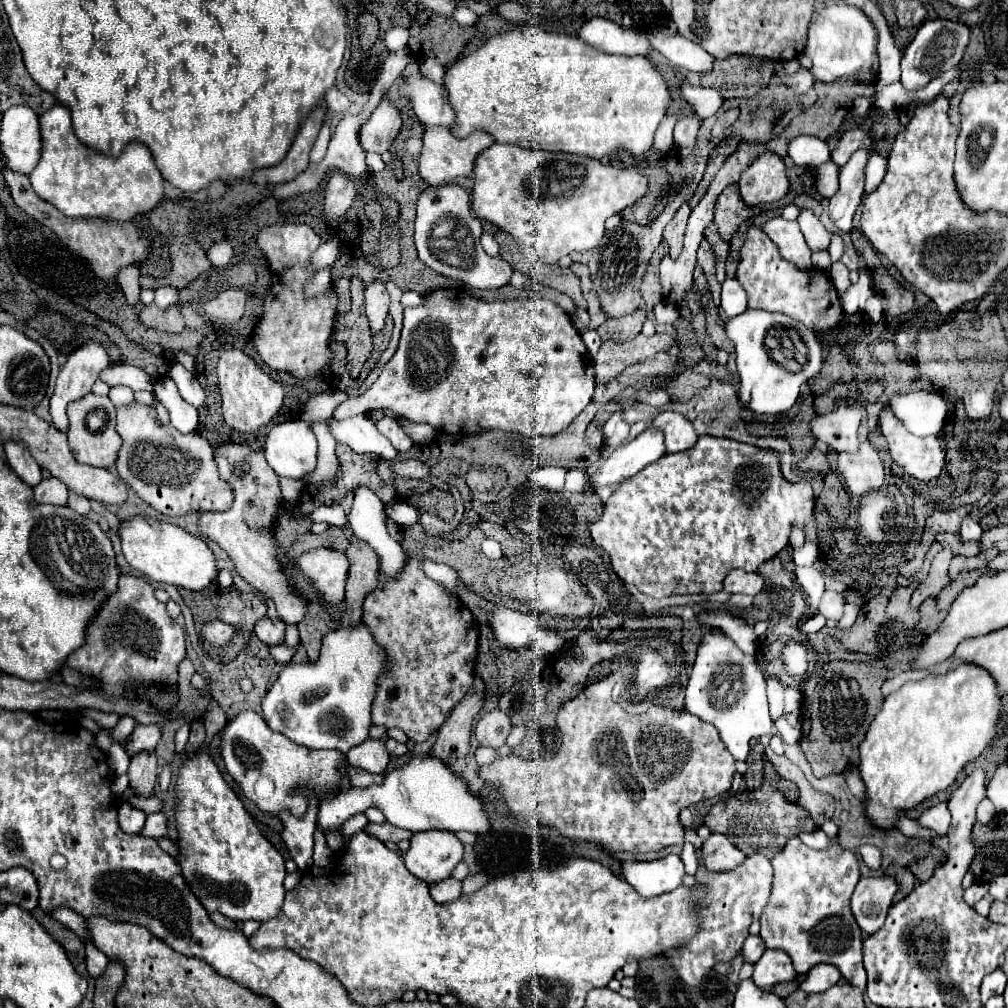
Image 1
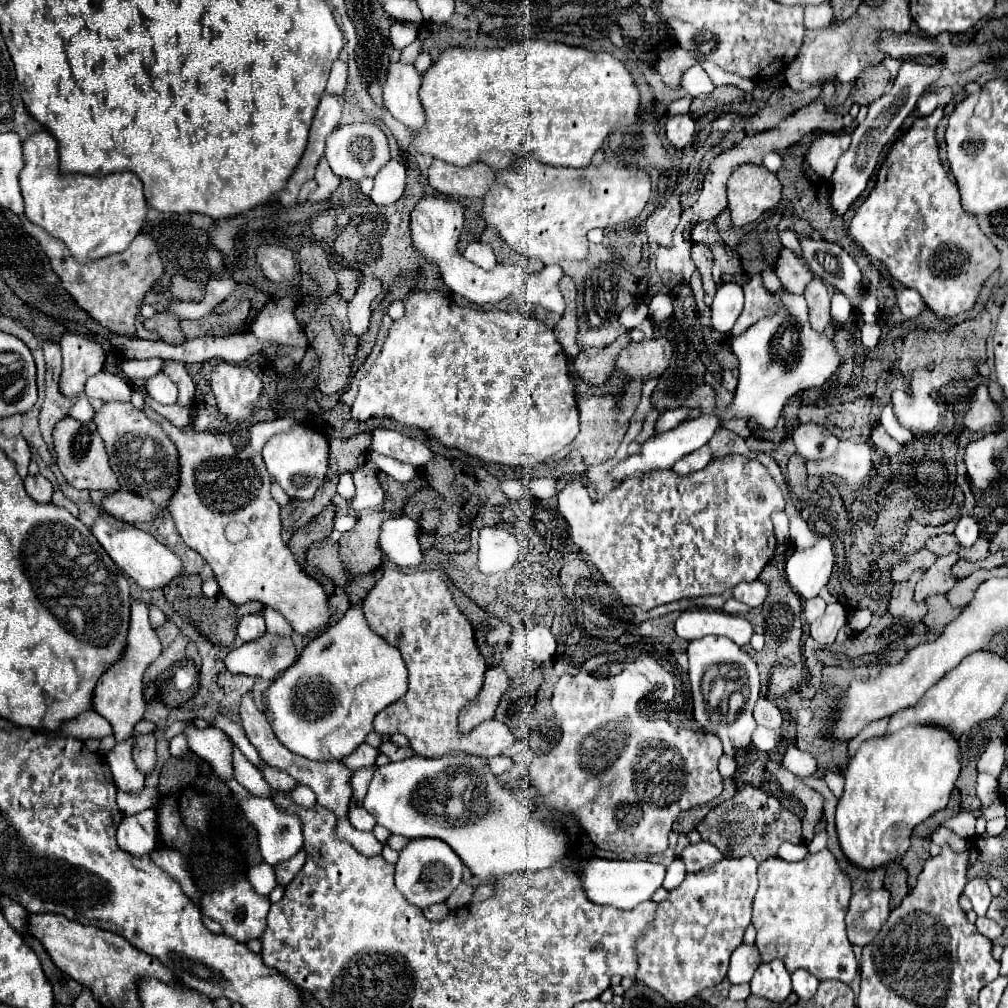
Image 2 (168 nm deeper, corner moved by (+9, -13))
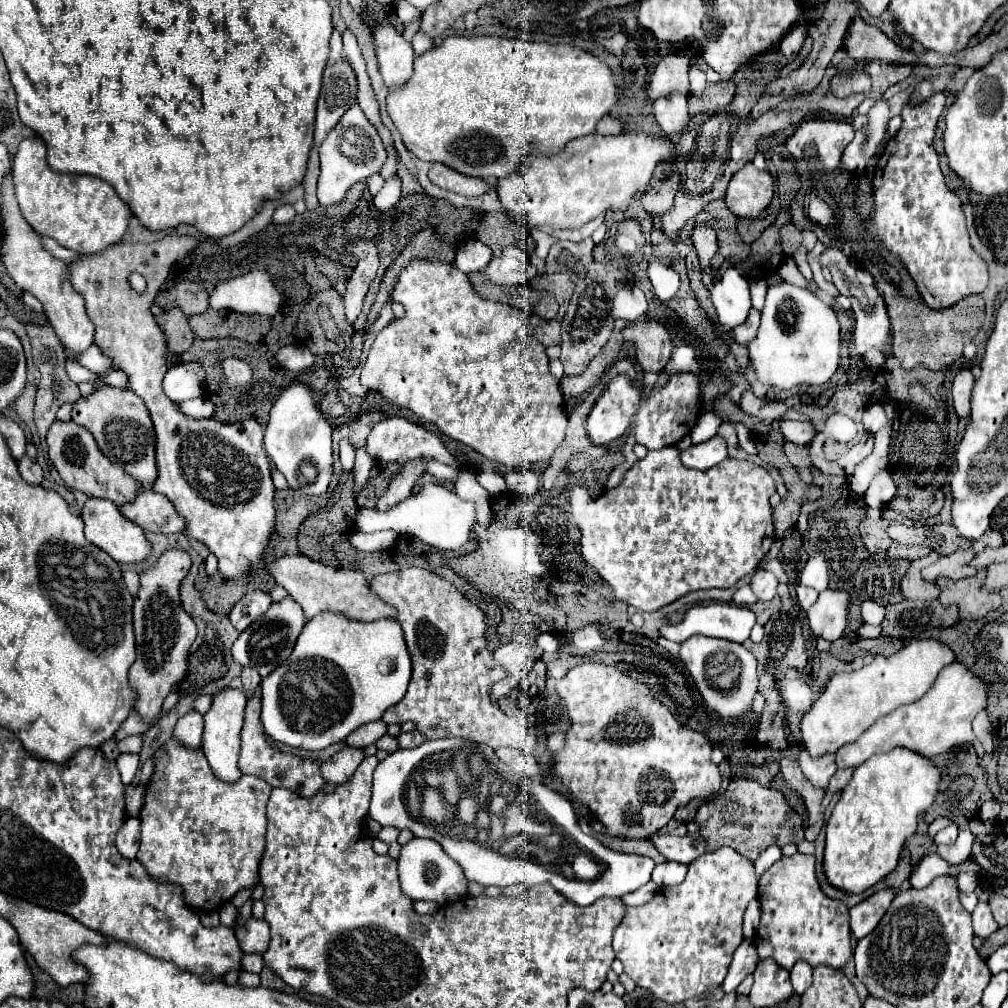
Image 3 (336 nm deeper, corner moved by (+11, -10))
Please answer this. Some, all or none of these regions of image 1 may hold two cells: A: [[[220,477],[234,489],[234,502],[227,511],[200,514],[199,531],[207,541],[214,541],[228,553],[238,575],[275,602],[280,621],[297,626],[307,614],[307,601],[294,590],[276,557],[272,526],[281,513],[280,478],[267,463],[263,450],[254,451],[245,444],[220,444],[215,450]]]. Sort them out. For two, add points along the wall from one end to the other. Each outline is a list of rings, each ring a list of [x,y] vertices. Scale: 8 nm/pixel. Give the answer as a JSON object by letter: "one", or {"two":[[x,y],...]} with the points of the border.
{"A":"one"}

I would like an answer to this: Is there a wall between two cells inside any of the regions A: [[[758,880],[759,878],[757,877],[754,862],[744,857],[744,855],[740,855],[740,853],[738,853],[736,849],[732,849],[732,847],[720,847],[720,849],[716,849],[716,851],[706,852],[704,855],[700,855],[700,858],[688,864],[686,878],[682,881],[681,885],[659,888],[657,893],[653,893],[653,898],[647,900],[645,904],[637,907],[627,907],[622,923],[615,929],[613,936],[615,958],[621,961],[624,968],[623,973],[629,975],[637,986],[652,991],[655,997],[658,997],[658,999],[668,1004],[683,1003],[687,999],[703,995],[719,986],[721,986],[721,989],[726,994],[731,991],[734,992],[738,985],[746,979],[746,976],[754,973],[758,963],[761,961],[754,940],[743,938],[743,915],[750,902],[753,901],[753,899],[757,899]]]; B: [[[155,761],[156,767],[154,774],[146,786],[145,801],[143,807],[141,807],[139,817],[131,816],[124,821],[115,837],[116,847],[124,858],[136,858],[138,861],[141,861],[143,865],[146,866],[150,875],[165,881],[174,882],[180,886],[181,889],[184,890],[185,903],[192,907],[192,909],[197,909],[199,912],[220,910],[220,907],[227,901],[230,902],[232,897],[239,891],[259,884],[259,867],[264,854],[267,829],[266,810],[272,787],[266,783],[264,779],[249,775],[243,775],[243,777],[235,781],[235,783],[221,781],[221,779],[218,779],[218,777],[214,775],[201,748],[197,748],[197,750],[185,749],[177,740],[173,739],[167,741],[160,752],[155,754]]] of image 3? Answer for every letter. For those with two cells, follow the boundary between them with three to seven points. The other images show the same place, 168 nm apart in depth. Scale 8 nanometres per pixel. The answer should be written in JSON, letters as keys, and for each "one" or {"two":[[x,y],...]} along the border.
{"A":{"two":[[743,938],[732,953],[727,971],[720,983],[721,985]]},"B":{"two":[[139,817],[140,839],[135,857]]}}

